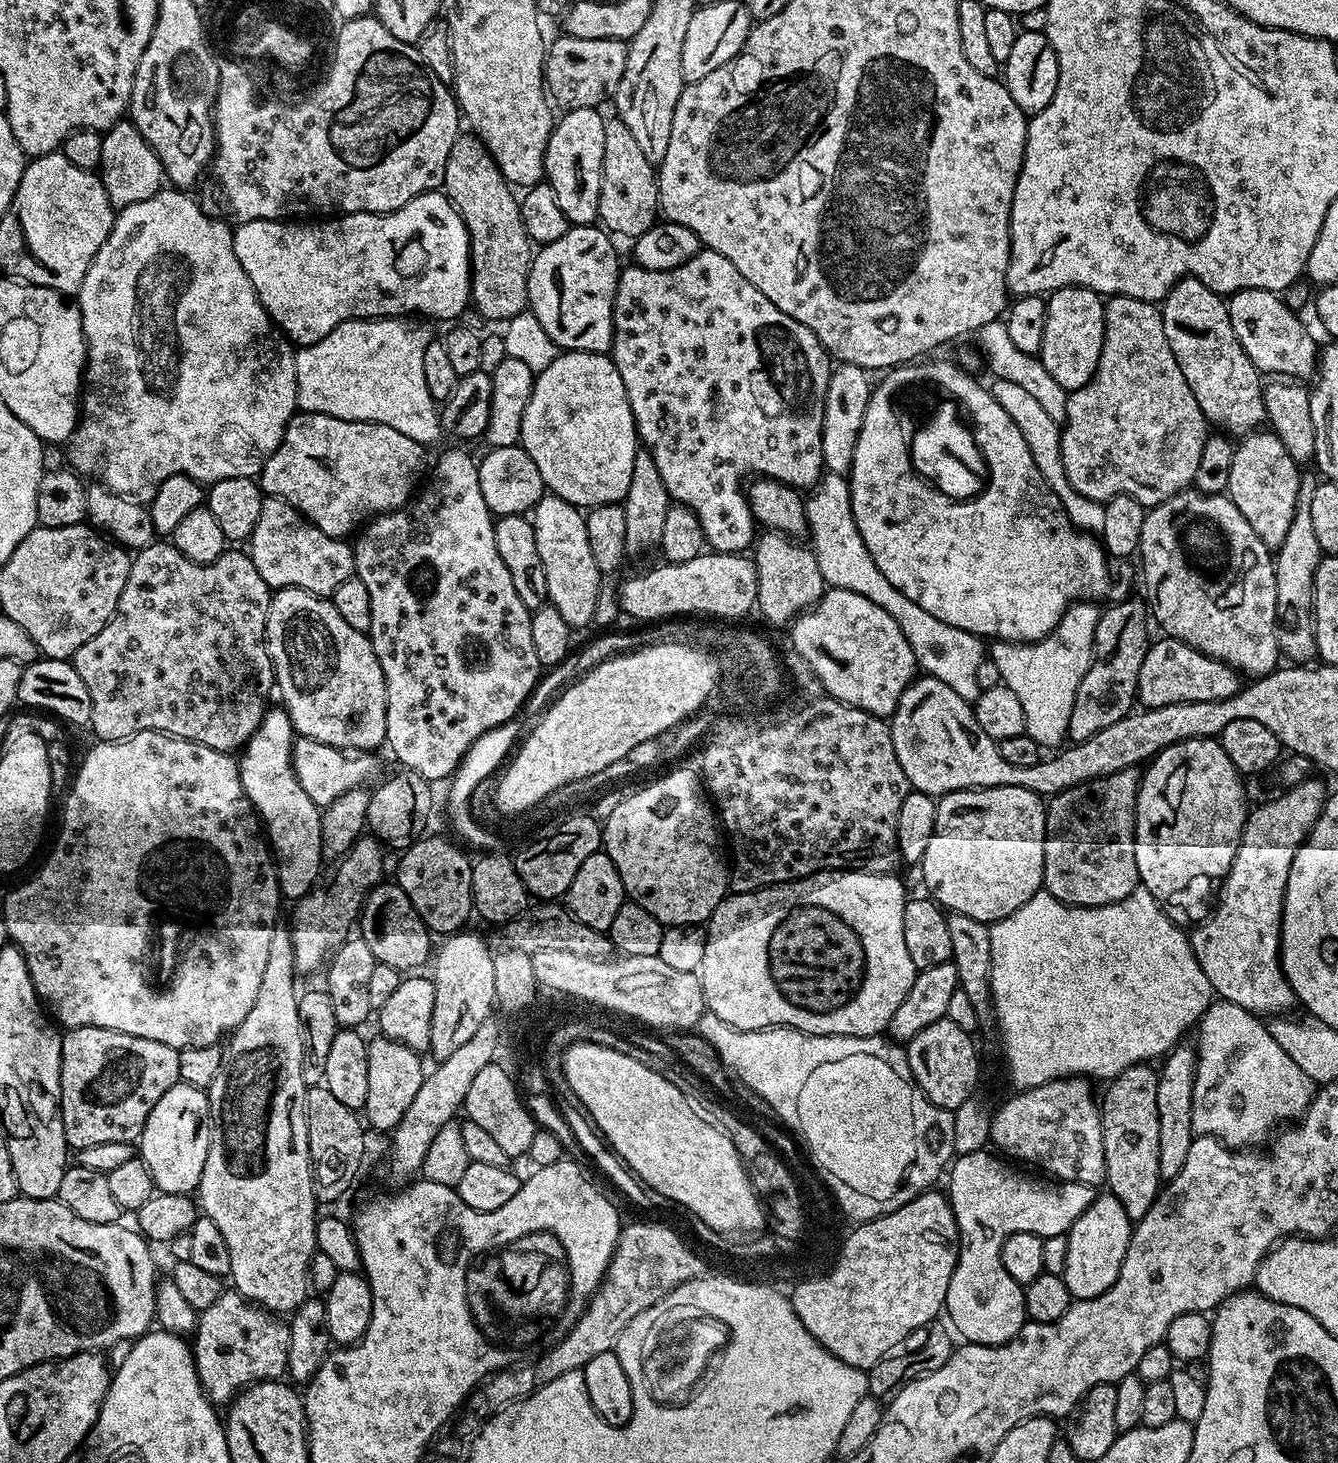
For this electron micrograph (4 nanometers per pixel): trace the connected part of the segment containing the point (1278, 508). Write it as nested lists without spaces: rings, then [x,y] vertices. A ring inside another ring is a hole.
[[[1270,430],[1250,432],[1235,445],[1226,495],[1238,510],[1242,510],[1242,518],[1250,522],[1250,530],[1254,530],[1270,550],[1279,548],[1282,538],[1286,538],[1290,531],[1290,518],[1294,518],[1301,475],[1301,469],[1294,458],[1290,458],[1286,446],[1282,446]]]

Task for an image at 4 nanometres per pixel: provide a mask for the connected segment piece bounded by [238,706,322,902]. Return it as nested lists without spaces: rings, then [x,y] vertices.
[[[272,706],[265,712],[258,730],[244,745],[238,756],[242,790],[256,807],[266,839],[278,865],[280,894],[285,901],[295,902],[317,887],[320,876],[320,818],[322,810],[310,802],[310,794],[302,790],[292,769],[294,733],[288,713]]]

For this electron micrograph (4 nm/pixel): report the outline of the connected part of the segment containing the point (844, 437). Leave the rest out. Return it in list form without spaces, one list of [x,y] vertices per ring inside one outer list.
[[[841,363],[833,367],[828,383],[822,426],[822,454],[825,469],[839,476],[847,477],[852,470],[854,446],[858,446],[858,434],[862,430],[874,387],[873,381],[868,381],[868,376],[869,373],[857,364]]]

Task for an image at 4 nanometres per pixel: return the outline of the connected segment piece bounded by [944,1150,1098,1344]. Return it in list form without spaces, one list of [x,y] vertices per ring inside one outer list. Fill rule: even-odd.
[[[991,1151],[975,1152],[956,1156],[947,1173],[948,1188],[946,1195],[952,1204],[954,1218],[960,1235],[960,1252],[956,1256],[954,1274],[950,1278],[950,1286],[946,1290],[944,1308],[951,1327],[964,1335],[969,1344],[1004,1344],[1018,1334],[1018,1330],[1026,1322],[1024,1311],[1024,1288],[1010,1274],[1006,1274],[1006,1266],[1002,1266],[1002,1242],[1010,1238],[1010,1234],[1038,1234],[1039,1236],[1063,1236],[1072,1229],[1074,1222],[1082,1218],[1086,1206],[1096,1199],[1098,1192],[1093,1185],[1082,1182],[1062,1180],[1053,1182],[1048,1178],[1035,1180],[1027,1176],[1019,1167],[1013,1166],[1007,1159],[999,1155],[991,1156]]]

